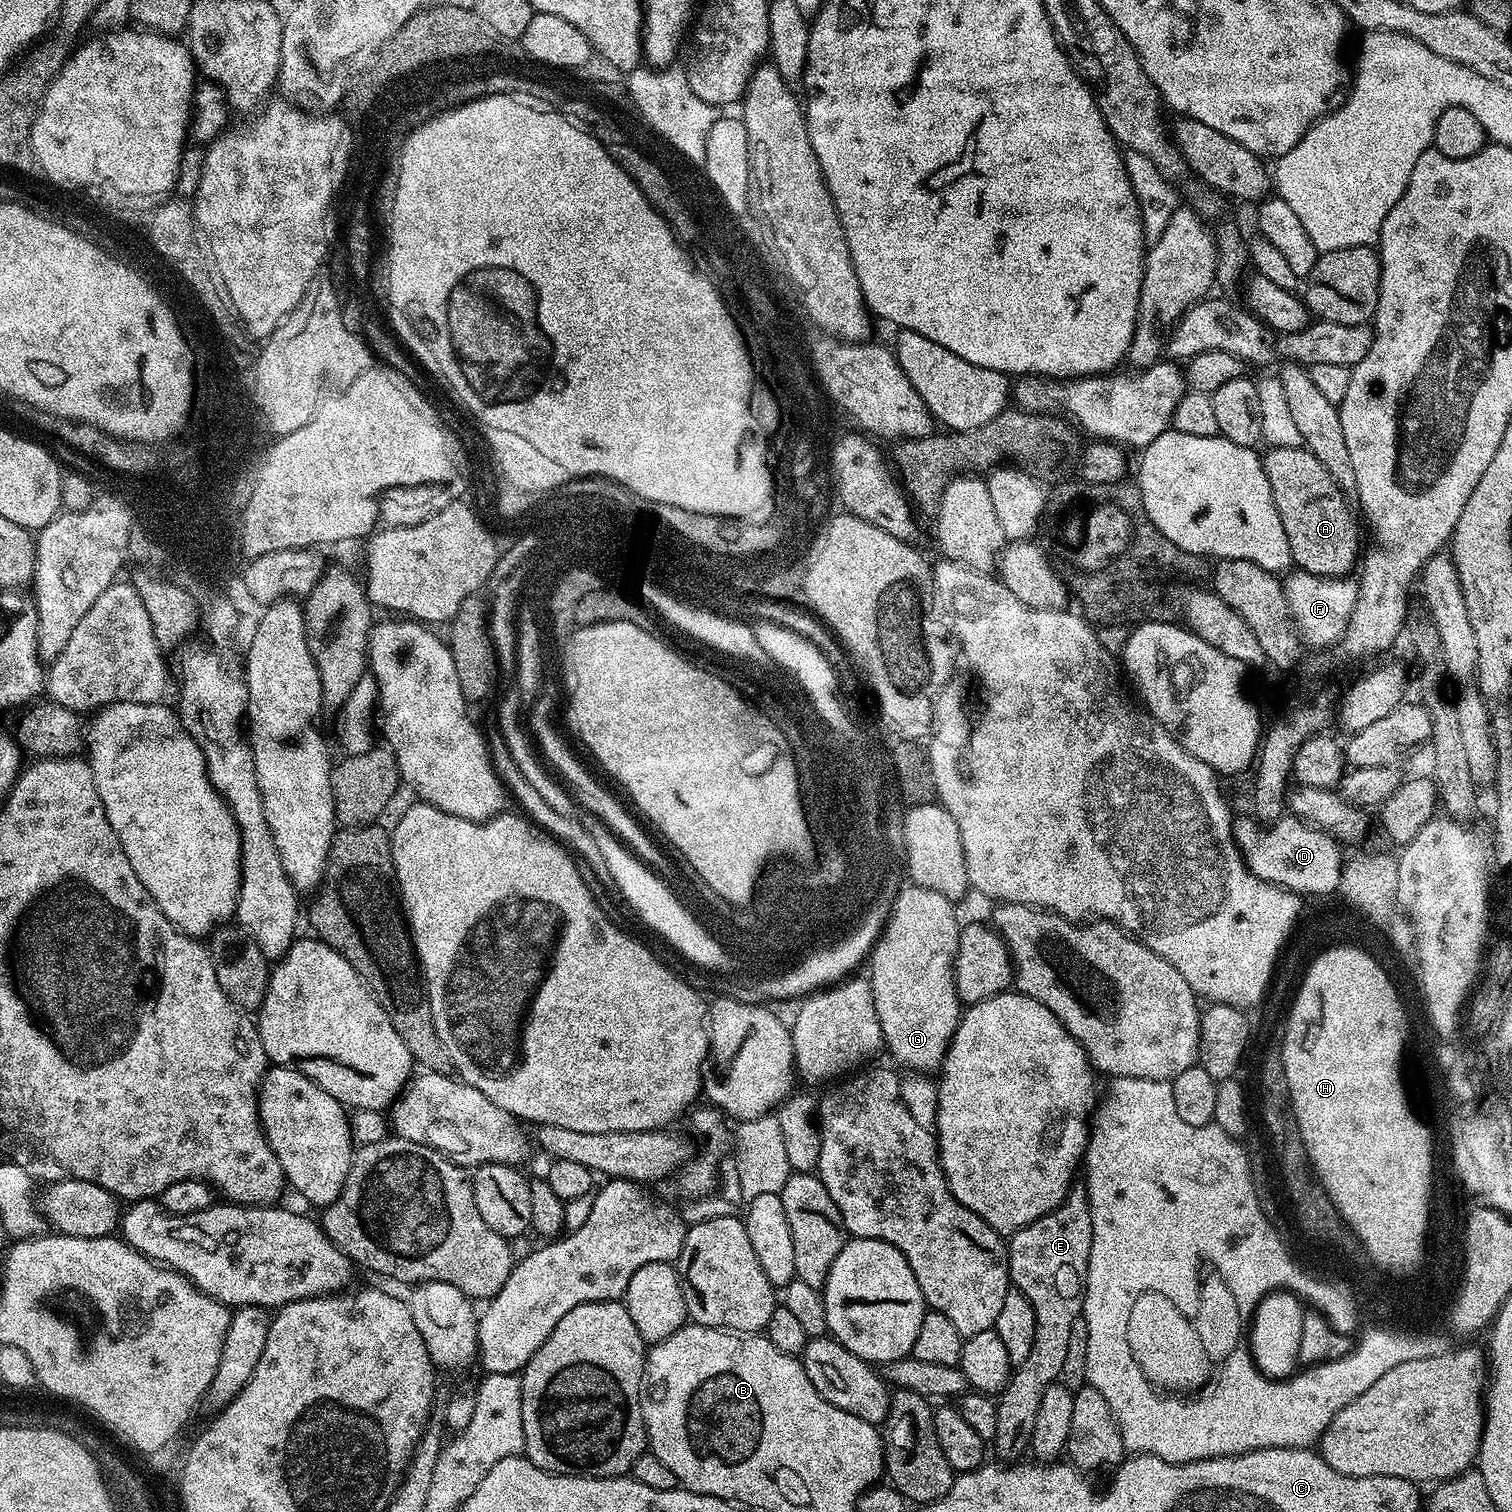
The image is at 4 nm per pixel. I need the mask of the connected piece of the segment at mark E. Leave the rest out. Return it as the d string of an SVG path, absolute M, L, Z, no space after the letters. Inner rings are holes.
M1074 1186L1061 1204L1050 1214L1035 1220L1030 1226L1013 1232L1007 1241L1008 1278L1011 1287L1021 1292L1034 1310L1034 1343L1026 1362L1015 1365L1008 1385L996 1400L998 1430L990 1442L996 1447L1001 1461L1016 1462L1032 1446L1034 1418L1042 1394L1057 1383L1070 1346L1070 1326L1081 1319L1084 1311L1084 1287L1088 1273L1088 1259L1092 1245L1092 1223L1088 1190Z

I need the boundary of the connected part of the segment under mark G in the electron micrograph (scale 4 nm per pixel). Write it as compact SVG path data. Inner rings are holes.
M901 887L891 901L890 911L883 921L883 931L870 953L870 983L874 994L874 1010L878 1010L878 1021L881 1022L883 1047L904 1070L912 1074L932 1074L939 1069L956 1028L960 1025L962 1005L954 986L952 964L956 961L962 924L956 921L956 912L952 908L955 908L953 901L934 890Z

